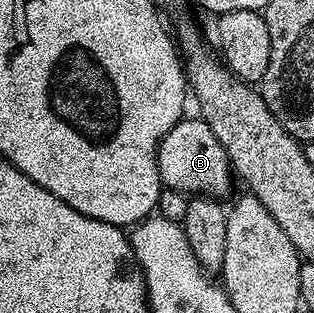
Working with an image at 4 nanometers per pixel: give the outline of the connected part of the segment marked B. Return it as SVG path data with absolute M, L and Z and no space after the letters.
M194 119L179 120L173 126L173 130L169 130L169 134L165 134L165 138L159 140L157 166L162 187L184 194L224 198L223 196L231 192L231 180L233 181L231 160L225 154L221 142L217 142L217 134L209 130L203 119Z

